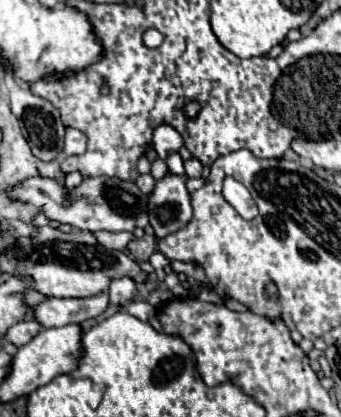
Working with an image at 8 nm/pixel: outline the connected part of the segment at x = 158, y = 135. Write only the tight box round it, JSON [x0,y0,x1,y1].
[152,122,184,160]

